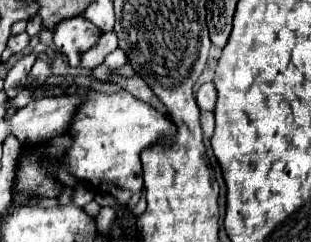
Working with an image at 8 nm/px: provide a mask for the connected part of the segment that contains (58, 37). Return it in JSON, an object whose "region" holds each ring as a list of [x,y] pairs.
{"region":[[[83,17],[63,19],[53,27],[53,43],[61,53],[67,55],[71,67],[79,67],[81,53],[91,49],[99,37],[99,29],[83,21]]]}

